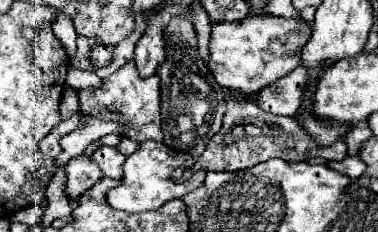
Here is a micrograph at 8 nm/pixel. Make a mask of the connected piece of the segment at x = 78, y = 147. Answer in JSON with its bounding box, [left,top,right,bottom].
[54,116,122,174]

